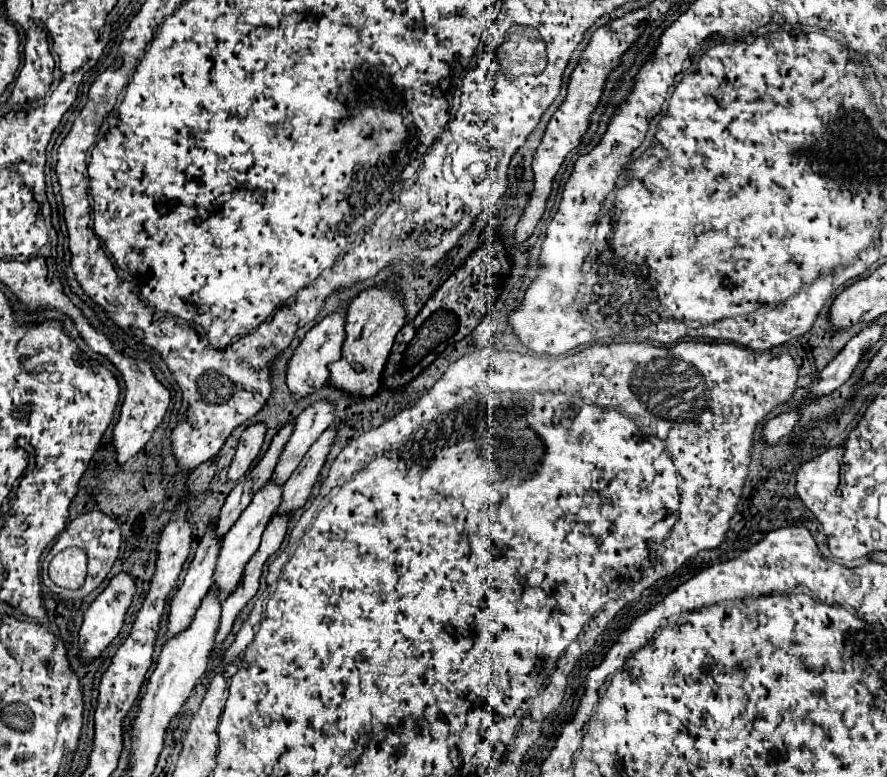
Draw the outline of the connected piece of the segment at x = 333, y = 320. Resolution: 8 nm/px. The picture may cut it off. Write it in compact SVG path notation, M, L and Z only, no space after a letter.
M336 312L328 318L324 318L322 322L318 322L302 340L302 344L296 348L290 364L288 364L288 388L292 392L292 398L298 402L306 396L310 396L312 392L320 390L326 380L328 380L328 364L340 358L340 350L342 350L342 342L344 342L344 314Z

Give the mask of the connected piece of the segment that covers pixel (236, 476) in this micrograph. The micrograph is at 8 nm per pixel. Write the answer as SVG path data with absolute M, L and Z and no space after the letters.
M252 424L242 432L240 444L236 448L236 456L234 456L232 464L228 466L228 480L230 482L238 482L240 478L246 476L246 472L254 464L256 456L260 454L260 448L262 448L262 442L264 442L264 434L266 434L266 426L264 424Z

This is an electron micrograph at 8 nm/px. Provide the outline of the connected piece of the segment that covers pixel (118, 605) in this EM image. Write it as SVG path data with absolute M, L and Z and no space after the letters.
M120 572L118 576L114 576L108 584L108 588L90 604L90 608L84 612L84 622L80 628L80 638L78 638L78 658L82 664L90 664L92 660L96 660L100 656L100 652L118 636L126 610L132 602L132 596L136 592L134 580L130 576L126 576L124 572Z

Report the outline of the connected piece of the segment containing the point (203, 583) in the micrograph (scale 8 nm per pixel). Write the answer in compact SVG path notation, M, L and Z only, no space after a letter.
M210 526L200 540L198 552L192 564L188 566L182 586L178 588L178 592L170 602L164 642L182 634L182 630L190 626L194 614L198 612L198 606L202 604L202 598L208 594L212 586L212 574L218 560L218 552L220 552L220 540L214 534L214 526Z

